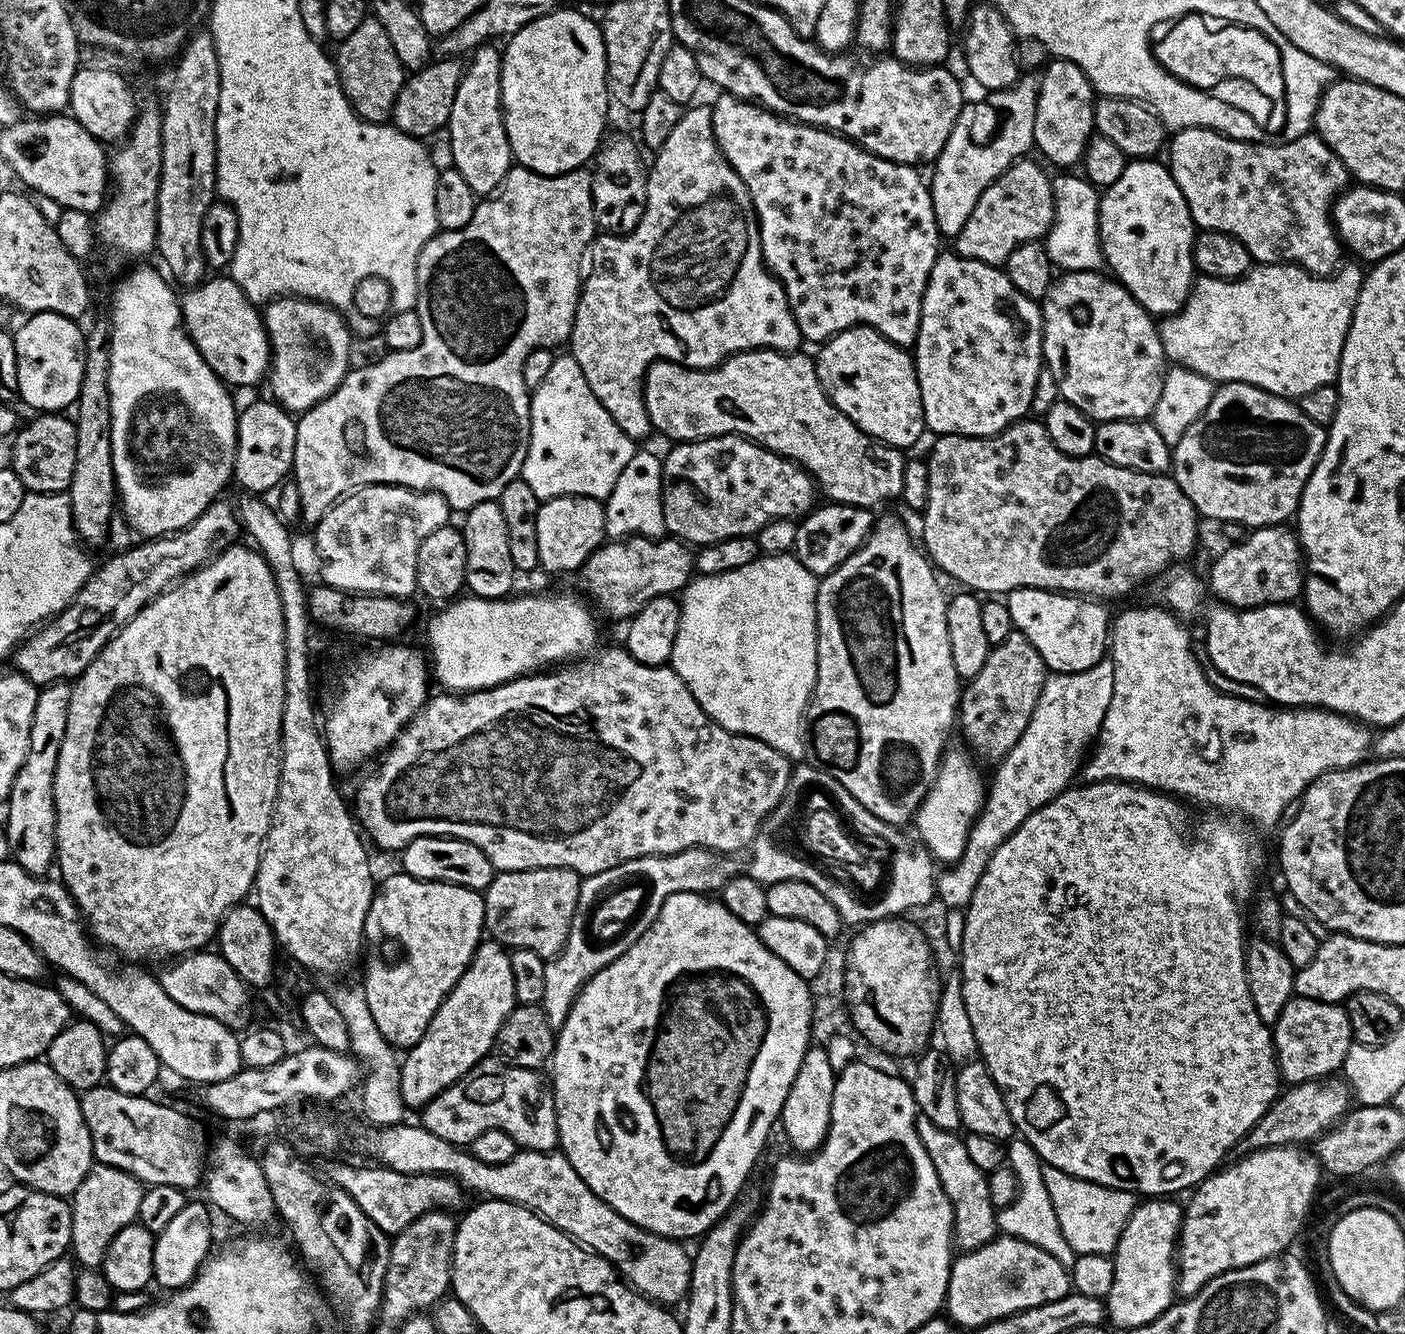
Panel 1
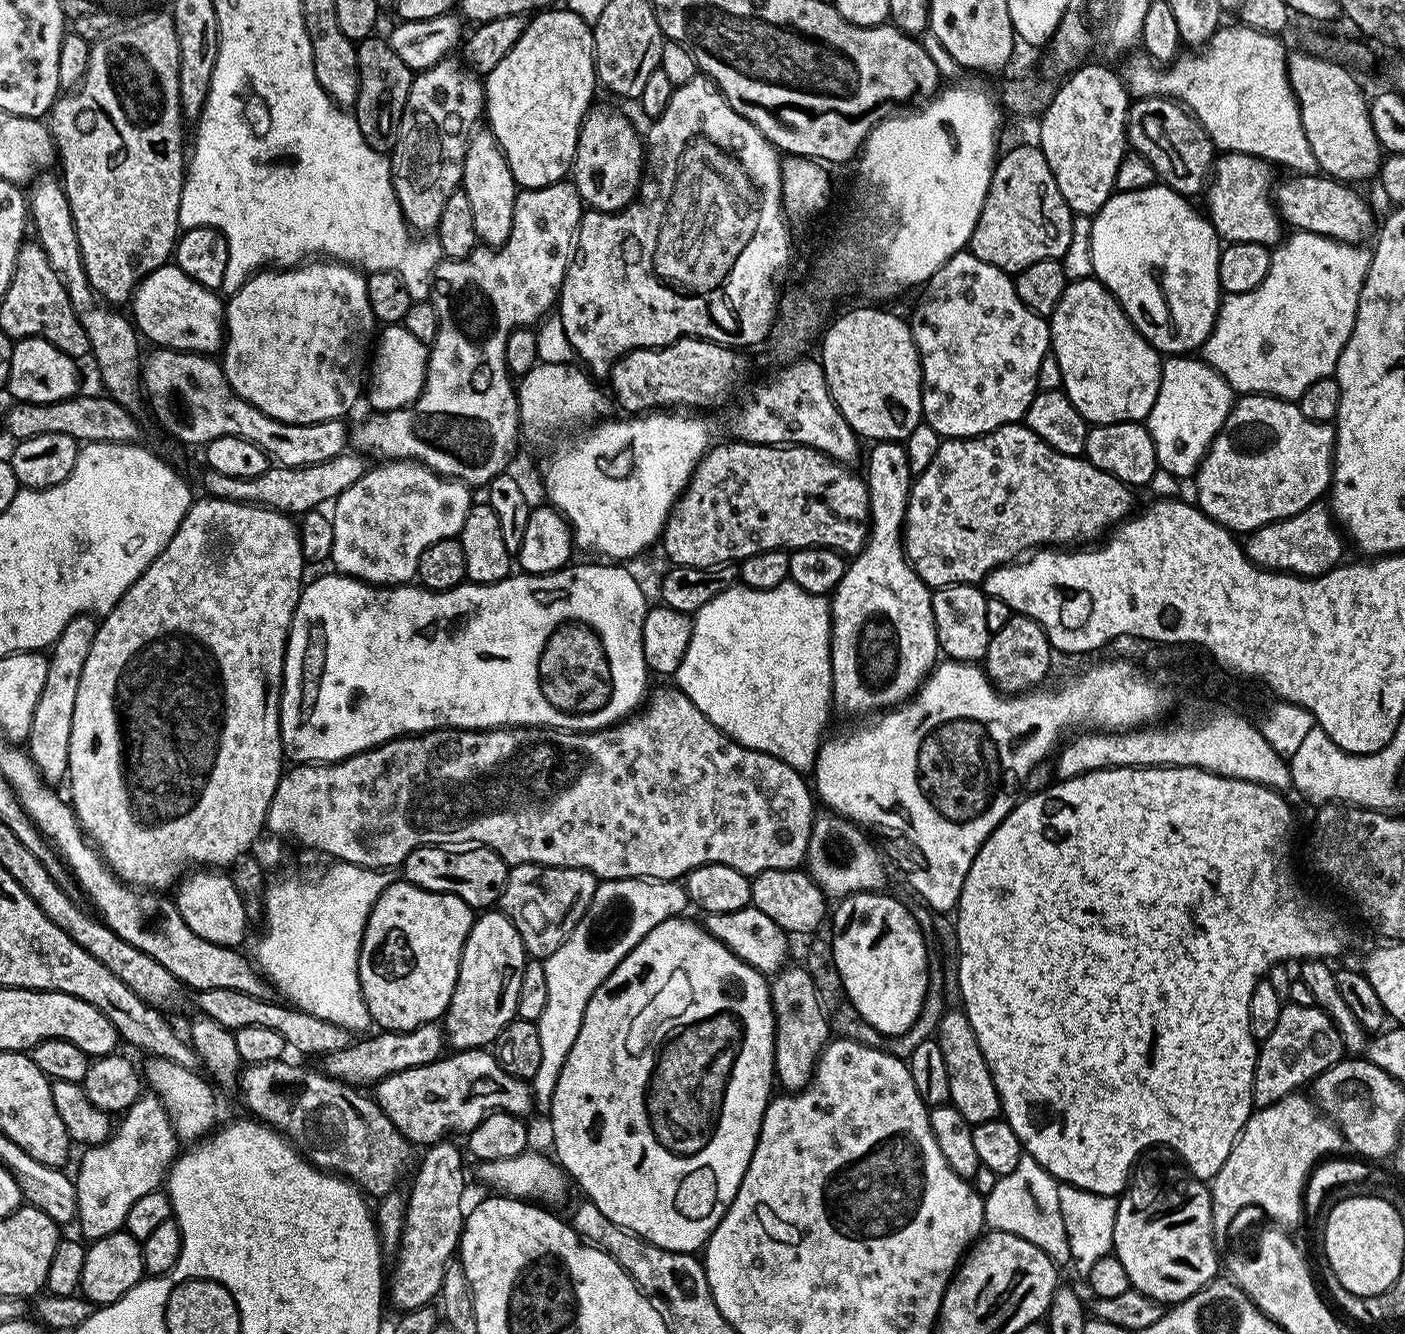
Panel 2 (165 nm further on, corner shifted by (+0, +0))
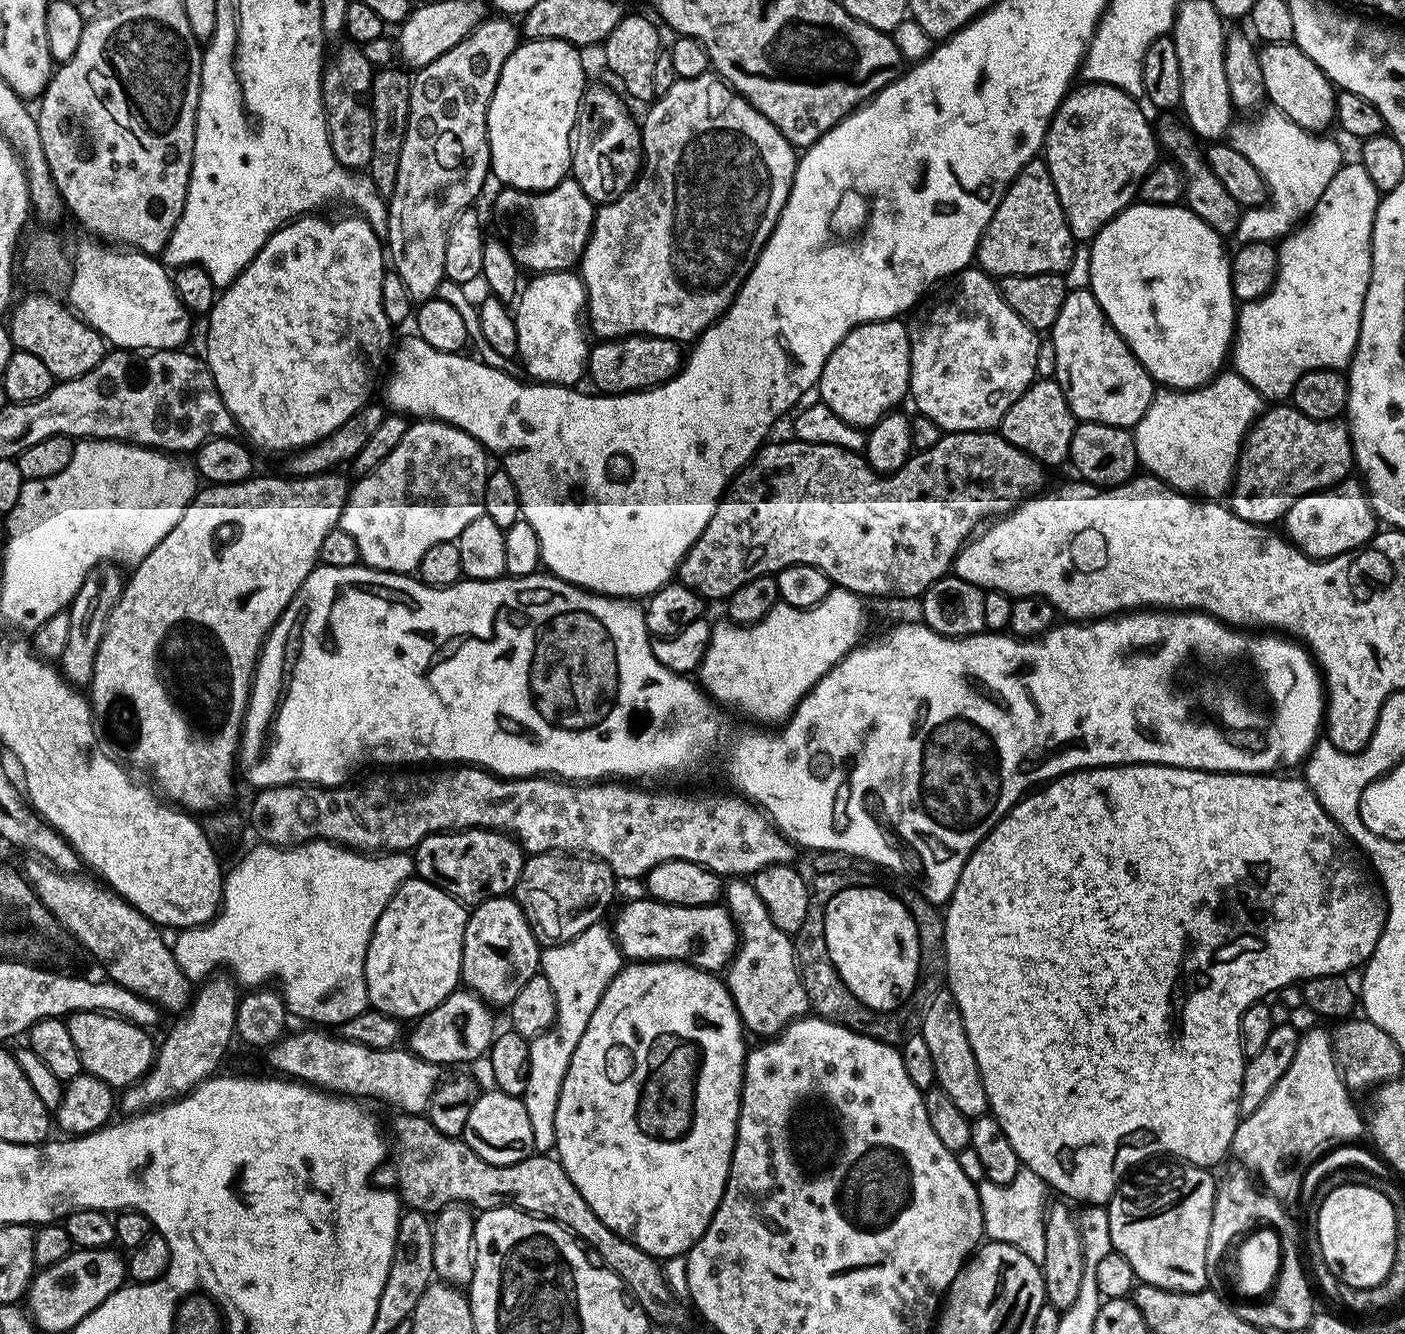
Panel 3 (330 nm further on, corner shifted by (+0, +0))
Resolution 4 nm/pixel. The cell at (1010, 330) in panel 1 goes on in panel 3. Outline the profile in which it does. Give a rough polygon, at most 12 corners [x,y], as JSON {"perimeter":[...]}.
{"perimeter":[[979,266],[907,325],[910,400],[945,433],[999,429],[1041,341]]}

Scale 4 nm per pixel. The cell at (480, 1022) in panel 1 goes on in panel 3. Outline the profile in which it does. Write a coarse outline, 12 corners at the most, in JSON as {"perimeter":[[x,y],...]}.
{"perimeter":[[511,895],[469,911],[460,979],[511,1006],[542,945]]}

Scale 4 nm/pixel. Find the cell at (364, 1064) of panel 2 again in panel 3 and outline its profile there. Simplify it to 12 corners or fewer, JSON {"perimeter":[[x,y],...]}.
{"perimeter":[[467,990],[419,1017],[406,1047],[437,1066],[485,1055],[493,1005]]}

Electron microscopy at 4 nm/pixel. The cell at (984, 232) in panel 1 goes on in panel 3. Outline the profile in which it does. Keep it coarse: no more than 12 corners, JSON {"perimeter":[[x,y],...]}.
{"perimeter":[[1026,162],[980,235],[989,276],[1065,273],[1074,237],[1047,162]]}

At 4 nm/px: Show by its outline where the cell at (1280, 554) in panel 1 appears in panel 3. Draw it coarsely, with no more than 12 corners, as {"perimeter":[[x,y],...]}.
{"perimeter":[[1359,479],[1298,498],[1283,535],[1311,560],[1378,531]]}

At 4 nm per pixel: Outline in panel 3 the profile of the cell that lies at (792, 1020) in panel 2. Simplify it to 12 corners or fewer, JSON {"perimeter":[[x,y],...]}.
{"perimeter":[[751,879],[722,900],[738,929],[726,969],[751,1035],[779,1036],[810,1008],[793,937]]}

